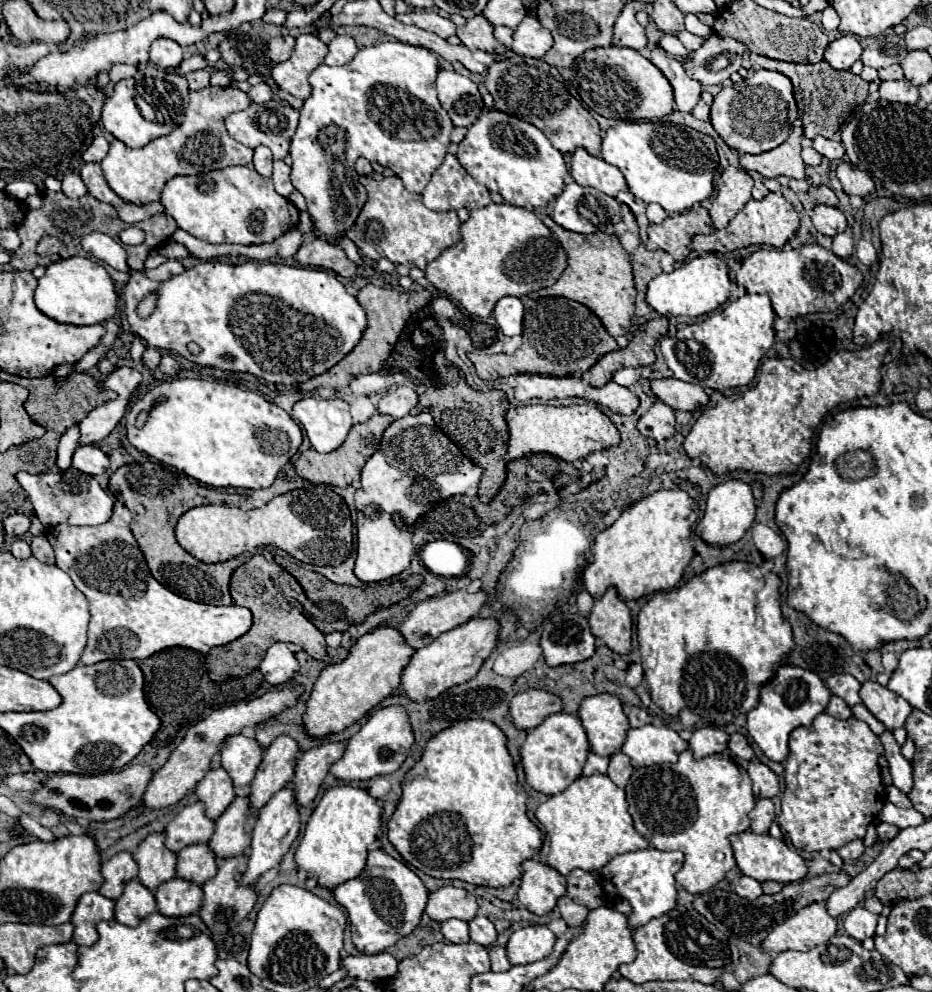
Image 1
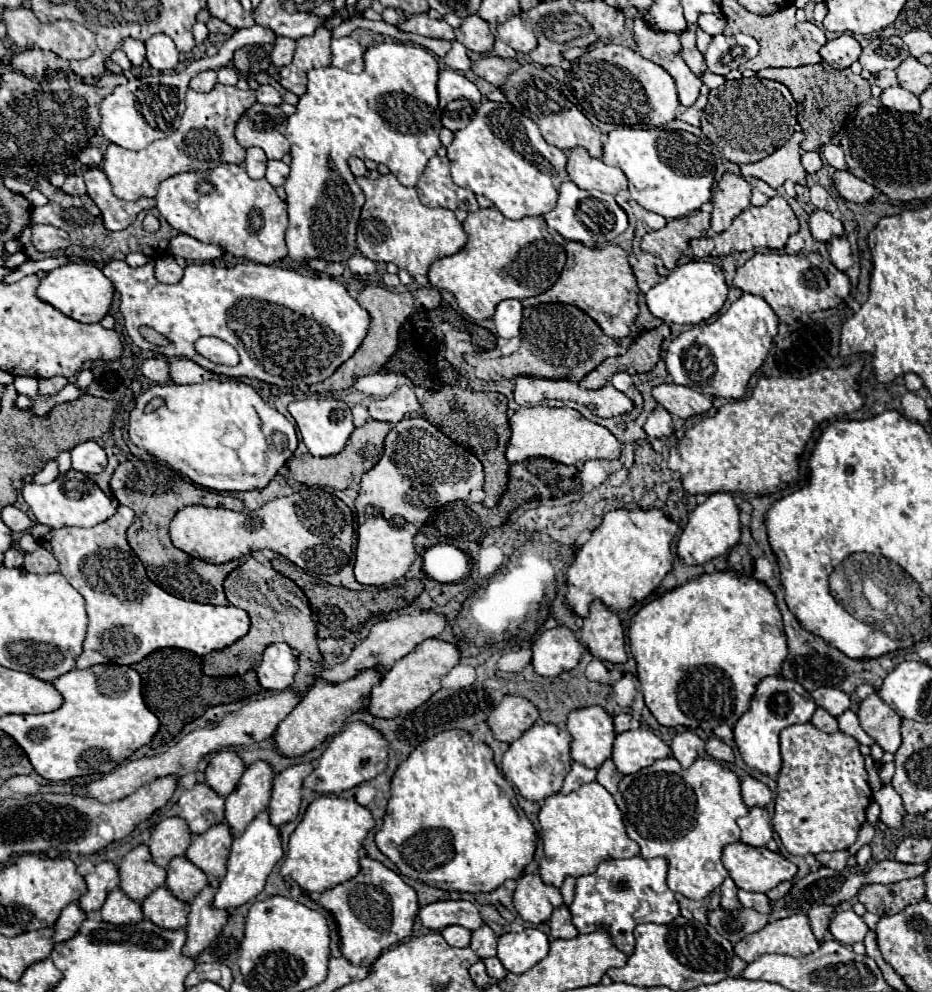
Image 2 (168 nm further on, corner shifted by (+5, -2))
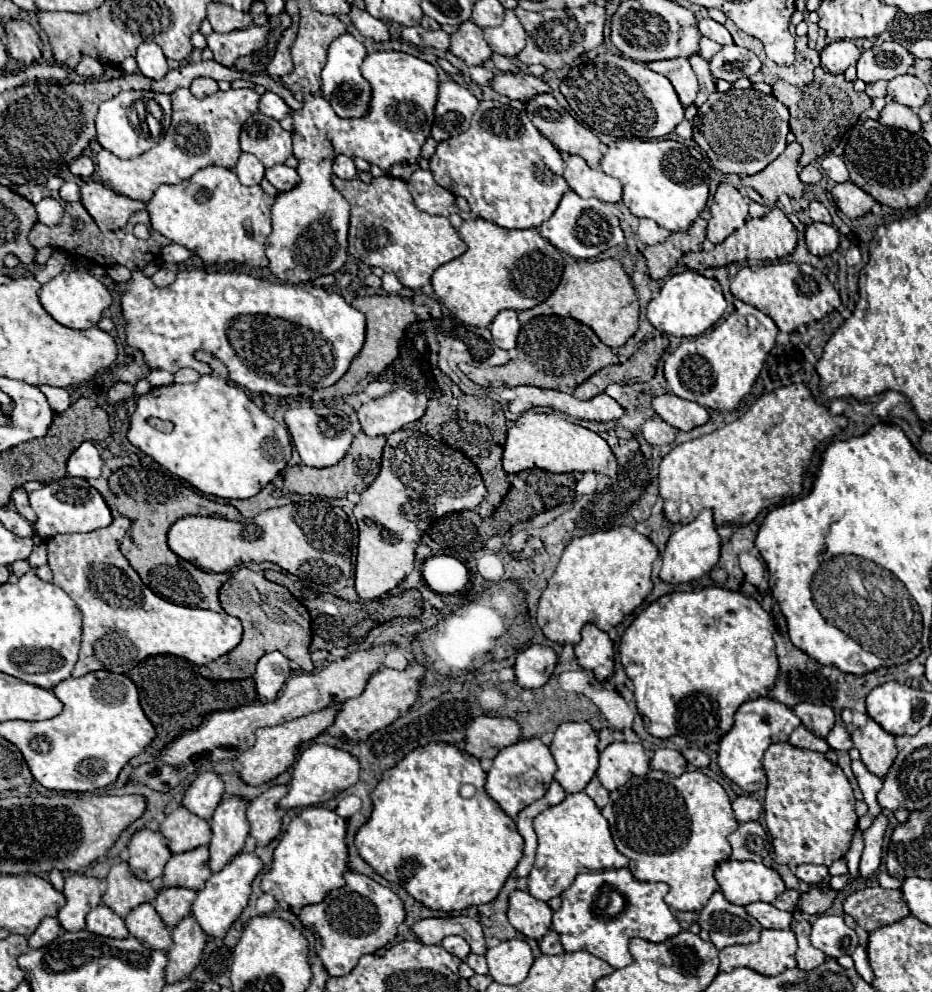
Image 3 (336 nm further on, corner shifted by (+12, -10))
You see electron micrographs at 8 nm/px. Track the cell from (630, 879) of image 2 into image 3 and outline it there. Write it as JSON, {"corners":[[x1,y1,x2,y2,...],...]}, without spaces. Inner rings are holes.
{"corners":[[628,868,620,870,600,870,600,872,586,872,578,874,576,880,568,890,562,892,562,906,552,916,552,930,558,932,562,948,566,952,590,952,604,962,608,962,612,968,624,968,630,964,630,952,628,942,630,938,642,938,648,942,666,942,668,938,676,936,682,928,672,916,670,908,664,902,664,896,668,892,668,886,662,882,640,882,636,880]]}

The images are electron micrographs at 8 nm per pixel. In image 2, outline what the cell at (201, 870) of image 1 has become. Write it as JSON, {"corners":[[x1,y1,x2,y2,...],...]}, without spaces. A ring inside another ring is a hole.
{"corners":[[177,856,167,866,165,886,185,902,191,902,209,884,207,874,185,856]]}

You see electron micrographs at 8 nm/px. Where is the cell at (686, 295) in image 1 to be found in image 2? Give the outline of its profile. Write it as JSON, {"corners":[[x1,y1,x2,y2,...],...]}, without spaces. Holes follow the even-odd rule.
{"corners":[[691,260,679,268,675,268,663,282,655,284,647,294,647,306,653,316,661,318,667,324,699,324,711,318,715,312,721,310,727,298,727,284,723,278,723,270,705,260]]}

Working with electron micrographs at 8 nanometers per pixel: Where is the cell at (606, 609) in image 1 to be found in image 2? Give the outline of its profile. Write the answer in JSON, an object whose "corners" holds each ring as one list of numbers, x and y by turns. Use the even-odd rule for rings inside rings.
{"corners":[[593,600,589,616,585,618,581,628,581,640,587,642,591,654,601,660,613,664,627,662,621,620,601,600]]}

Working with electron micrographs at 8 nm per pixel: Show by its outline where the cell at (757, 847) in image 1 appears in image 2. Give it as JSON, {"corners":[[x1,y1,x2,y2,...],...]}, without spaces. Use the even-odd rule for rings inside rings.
{"corners":[[743,842,727,844,723,848,723,864,735,884,751,892,767,892,779,882,793,880,797,864,771,852,769,848,755,848]]}

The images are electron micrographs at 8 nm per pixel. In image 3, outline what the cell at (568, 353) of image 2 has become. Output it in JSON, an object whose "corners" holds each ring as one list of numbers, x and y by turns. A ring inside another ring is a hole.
{"corners":[[540,316,532,318,528,324,522,324,518,336,518,356,504,366,496,368,476,368,462,364,460,370,480,386,520,386,532,384,538,388,552,388,566,394,572,394,578,384,588,380,592,374,602,370,608,364,618,364,618,356,600,342,592,328,580,324,574,318,560,316]]}

